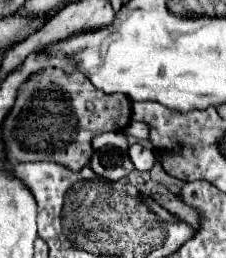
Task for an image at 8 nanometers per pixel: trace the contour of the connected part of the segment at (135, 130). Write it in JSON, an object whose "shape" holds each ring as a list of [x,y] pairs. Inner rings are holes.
{"shape":[[[129,122],[129,126],[123,132],[125,132],[125,136],[133,136],[137,140],[145,140],[149,136],[149,128],[143,122]]]}

